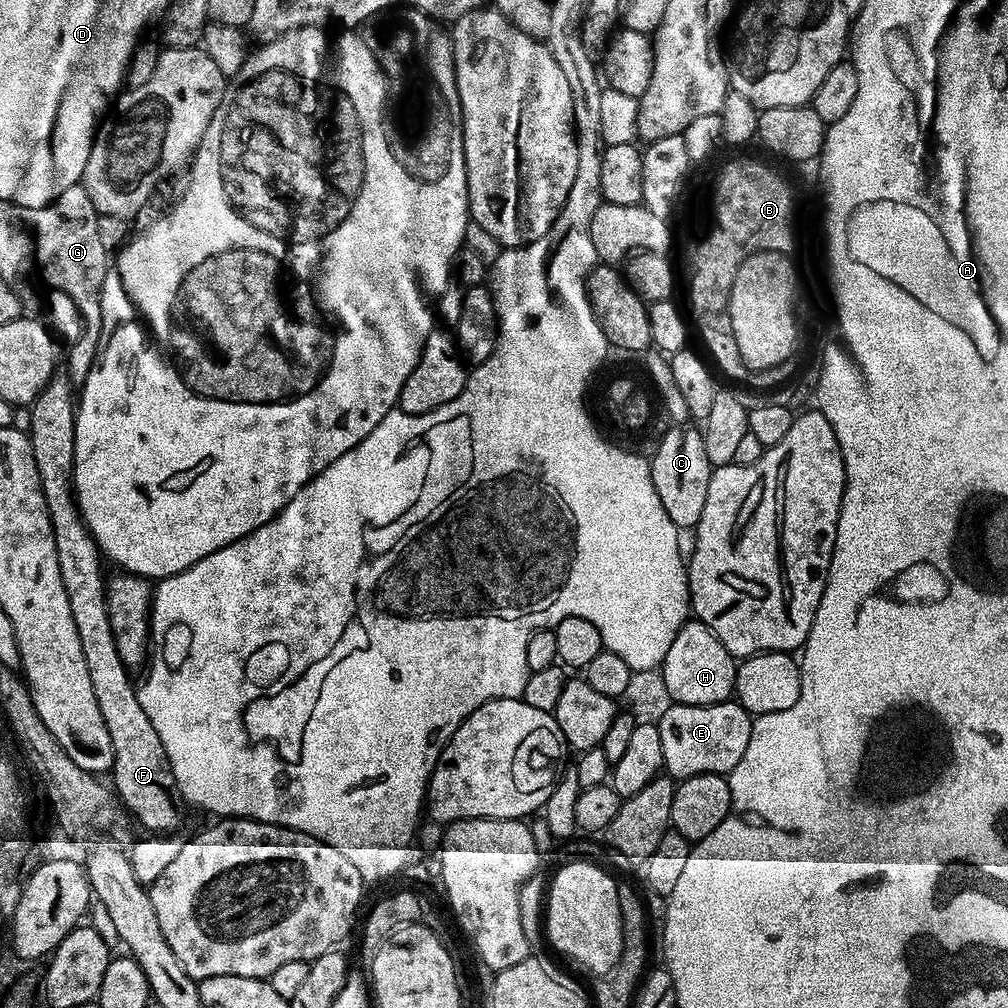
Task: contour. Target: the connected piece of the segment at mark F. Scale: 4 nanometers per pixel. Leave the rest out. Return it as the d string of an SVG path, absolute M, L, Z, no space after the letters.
M53 374L48 384L33 398L27 409L26 425L30 450L38 470L40 488L44 491L48 520L52 523L62 586L66 586L66 598L70 598L70 614L74 614L78 642L82 642L82 654L86 654L90 686L94 686L94 698L98 698L98 710L102 710L102 722L106 722L106 734L110 734L110 746L114 750L110 777L115 795L123 811L127 815L129 812L145 828L145 833L172 834L180 824L181 808L174 795L176 783L172 777L172 767L166 758L162 738L158 738L150 718L146 718L134 686L128 682L129 669L120 660L116 649L116 639L108 622L106 580L100 577L102 557L88 529L84 527L72 490L72 438L76 416L74 394L70 390L67 375Z

